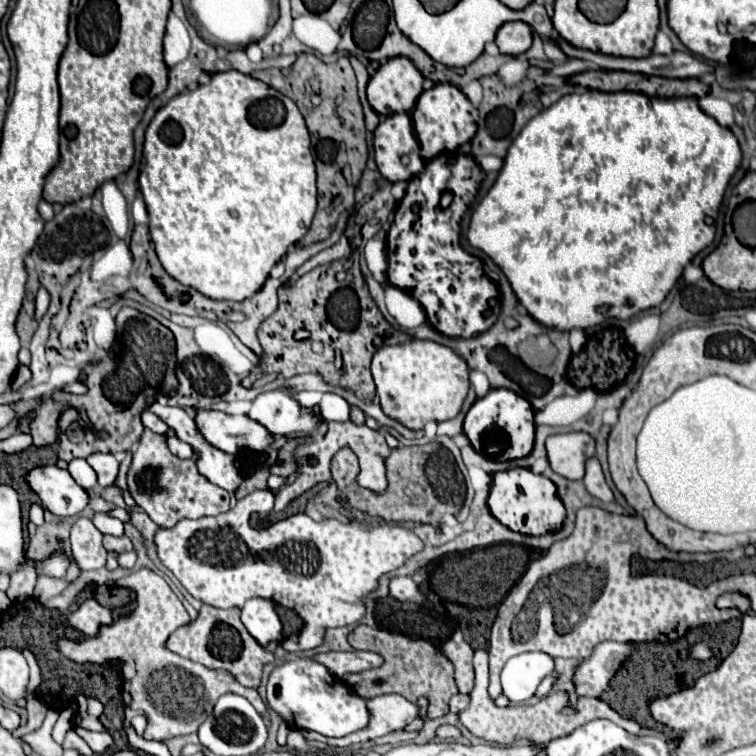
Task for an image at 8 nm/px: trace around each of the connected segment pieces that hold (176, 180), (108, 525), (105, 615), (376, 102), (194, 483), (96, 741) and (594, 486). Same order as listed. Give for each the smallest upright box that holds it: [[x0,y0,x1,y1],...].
[[140,70,316,302],[92,512,124,536],[62,598,112,636],[368,56,424,116],[128,430,230,528],[76,728,112,754],[582,458,614,502]]

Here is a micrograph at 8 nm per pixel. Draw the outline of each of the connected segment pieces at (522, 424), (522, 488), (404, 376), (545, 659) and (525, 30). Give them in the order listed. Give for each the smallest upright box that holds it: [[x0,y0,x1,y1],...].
[[462,388,534,460],[488,468,564,536],[372,340,470,430],[502,652,554,704],[496,22,532,56]]

